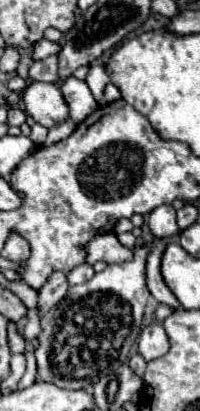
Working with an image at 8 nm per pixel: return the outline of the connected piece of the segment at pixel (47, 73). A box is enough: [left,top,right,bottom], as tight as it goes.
[29,56,59,82]

